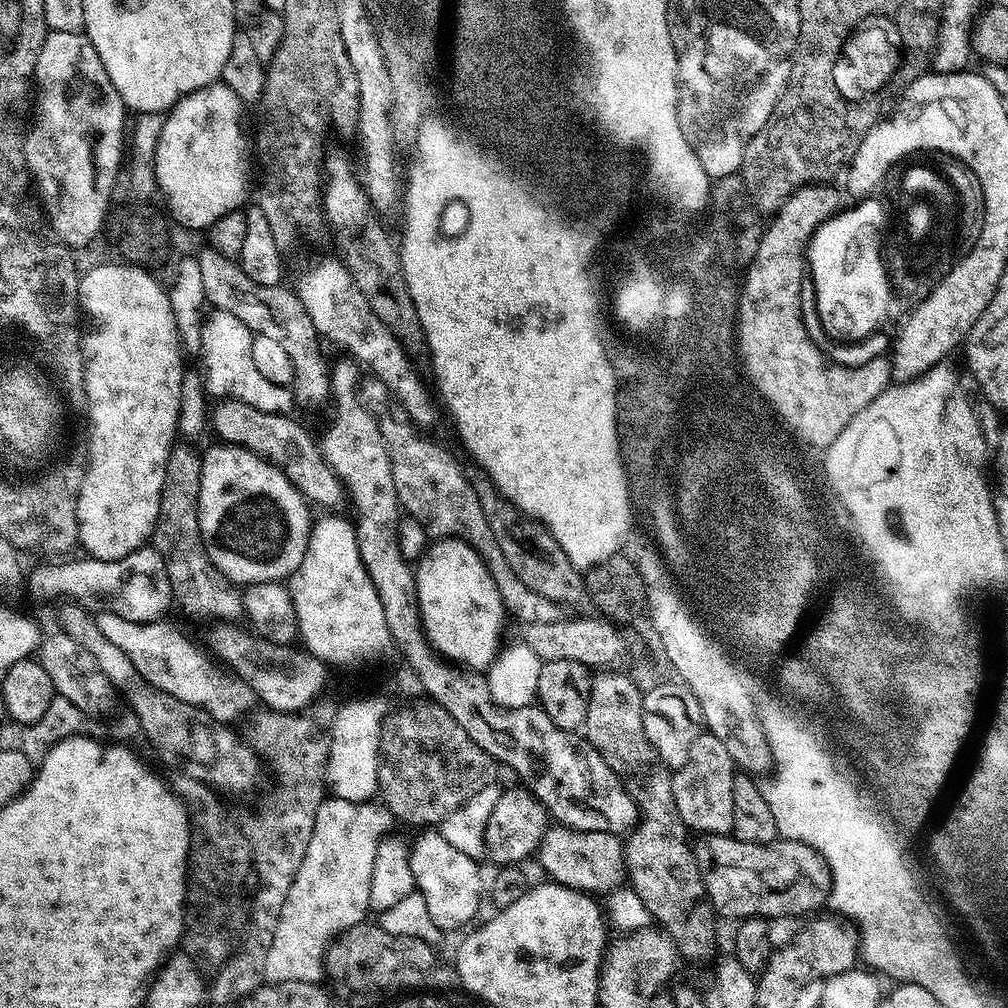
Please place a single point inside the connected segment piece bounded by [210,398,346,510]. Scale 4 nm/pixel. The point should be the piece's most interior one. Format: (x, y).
(273, 436)

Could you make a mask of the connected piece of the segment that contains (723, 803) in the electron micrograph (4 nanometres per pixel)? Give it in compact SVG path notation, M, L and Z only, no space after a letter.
M701 731L690 746L690 758L686 766L675 769L672 785L674 802L682 822L693 833L710 836L727 836L734 826L734 778L737 774L736 763L730 758L726 746L714 738L710 731Z

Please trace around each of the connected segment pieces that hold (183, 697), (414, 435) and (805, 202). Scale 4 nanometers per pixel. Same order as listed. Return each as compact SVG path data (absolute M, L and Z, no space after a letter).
M109 612L99 613L97 620L102 634L127 654L140 676L152 688L173 694L180 701L198 706L215 720L227 724L233 723L232 720L241 715L242 718L245 715L244 710L249 711L257 703L256 695L246 681L217 665L206 652L205 655L178 627L170 623L170 620L140 624Z
M407 418L400 420L380 420L380 429L384 435L384 445L392 459L394 470L394 490L400 499L401 509L407 515L418 518L428 531L429 537L436 540L464 540L486 562L494 582L498 586L498 594L502 594L505 613L509 617L517 616L521 625L550 622L557 615L557 605L550 598L530 590L526 582L514 574L510 562L502 554L496 541L494 530L482 512L482 502L476 493L473 481L464 473L464 468L443 448L430 440L413 421Z
M807 188L784 208L784 212L765 237L756 264L753 265L747 291L744 293L741 320L741 343L744 344L745 360L748 360L752 376L756 378L760 388L772 397L773 403L788 416L793 433L804 432L804 435L808 435L808 438L817 444L837 439L842 430L846 430L848 423L859 412L866 410L866 406L870 406L870 402L874 402L874 398L884 392L894 380L892 362L887 355L874 358L872 362L857 368L847 368L845 365L833 363L826 355L825 349L820 349L821 345L812 340L804 325L806 309L800 301L800 295L804 292L804 282L806 286L808 244L815 231L841 210L842 203L837 188Z

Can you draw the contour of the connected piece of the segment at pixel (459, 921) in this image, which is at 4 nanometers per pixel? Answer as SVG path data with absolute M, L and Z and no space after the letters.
M424 830L416 841L411 841L408 857L410 870L416 879L415 891L426 898L430 909L430 918L442 930L460 928L463 924L471 925L480 912L480 895L485 895L486 880L480 877L481 865L471 860L462 850L450 846L438 830Z

